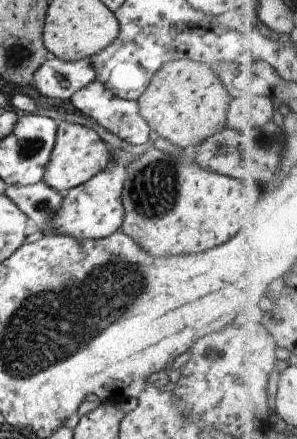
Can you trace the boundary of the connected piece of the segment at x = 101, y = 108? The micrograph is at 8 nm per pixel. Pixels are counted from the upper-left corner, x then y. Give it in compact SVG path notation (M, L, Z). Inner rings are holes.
M97 78L89 86L75 92L69 100L79 113L90 116L103 130L107 130L111 134L117 134L121 140L125 140L129 144L145 144L149 140L151 129L149 123L141 116L137 101L125 100L115 96Z

